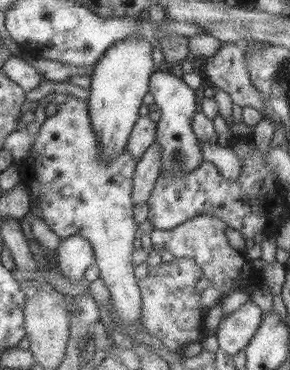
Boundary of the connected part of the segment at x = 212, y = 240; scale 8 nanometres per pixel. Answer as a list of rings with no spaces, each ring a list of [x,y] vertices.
[[[203,212],[171,230],[148,230],[152,247],[159,252],[169,251],[174,258],[191,260],[200,269],[201,278],[207,279],[211,283],[211,288],[219,291],[215,303],[221,303],[235,291],[250,296],[252,289],[261,282],[261,276],[254,272],[253,266],[243,254],[230,248],[224,234],[225,227],[227,226],[220,219],[205,215]]]

